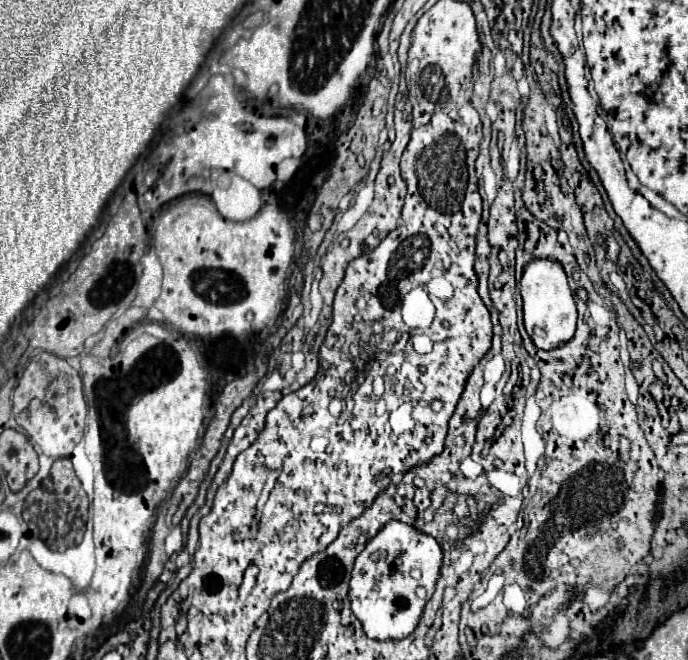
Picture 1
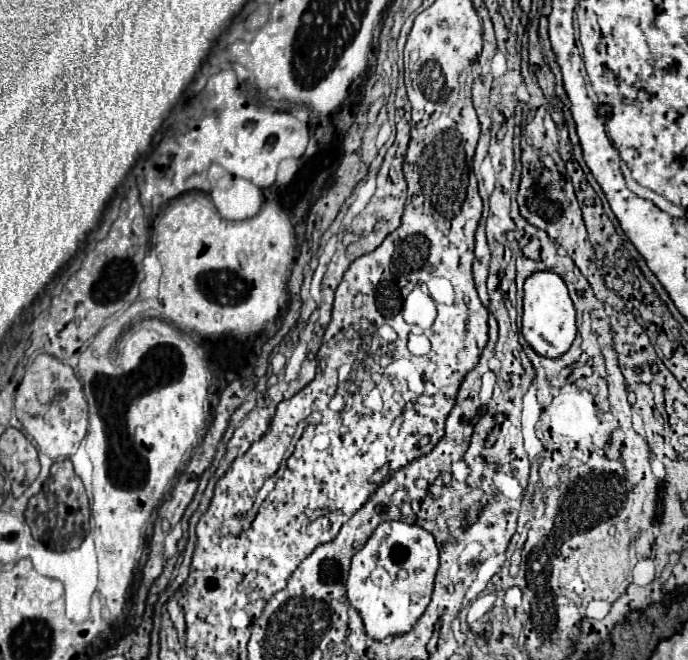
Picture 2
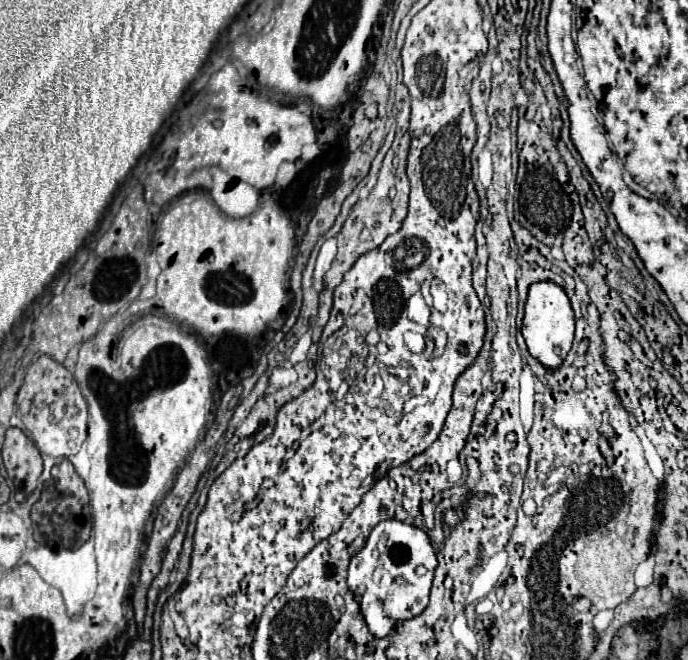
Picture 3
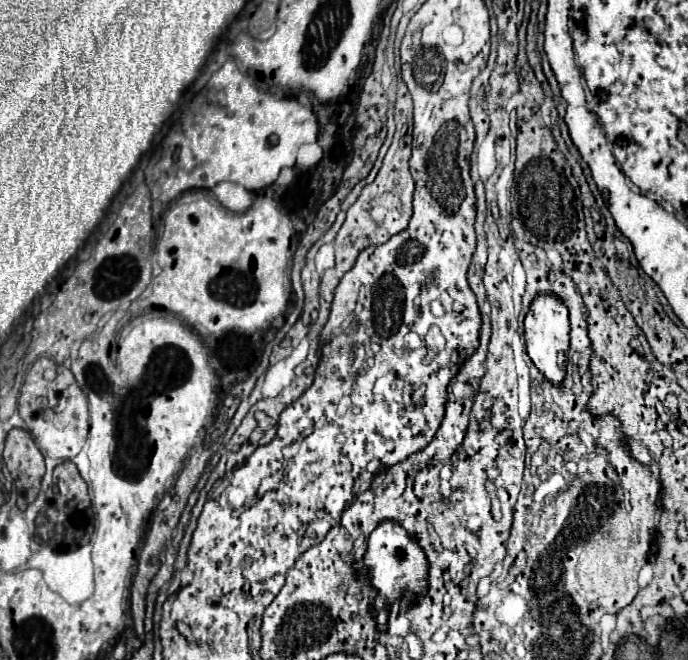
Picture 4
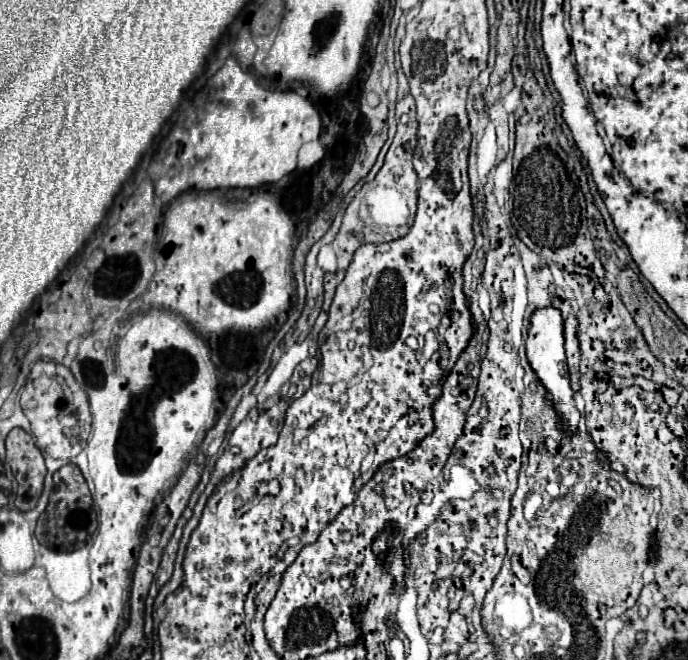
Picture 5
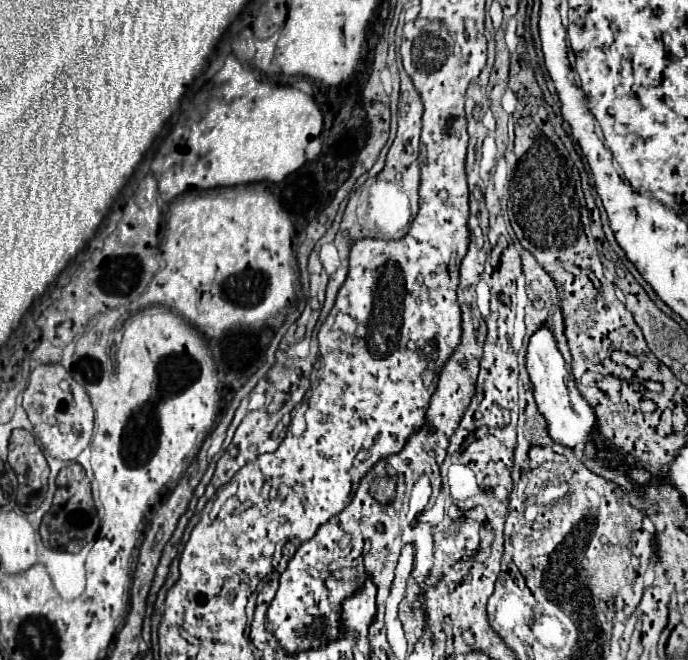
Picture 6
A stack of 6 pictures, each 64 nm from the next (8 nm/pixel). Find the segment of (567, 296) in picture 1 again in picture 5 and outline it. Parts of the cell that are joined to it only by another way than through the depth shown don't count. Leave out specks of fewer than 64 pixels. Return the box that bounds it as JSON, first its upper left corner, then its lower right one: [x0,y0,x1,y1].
[526,308,582,434]

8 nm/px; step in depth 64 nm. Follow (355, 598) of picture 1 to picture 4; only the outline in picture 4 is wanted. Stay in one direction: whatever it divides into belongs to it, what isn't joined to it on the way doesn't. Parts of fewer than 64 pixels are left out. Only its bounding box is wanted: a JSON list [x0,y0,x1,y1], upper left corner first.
[354,522,426,631]

